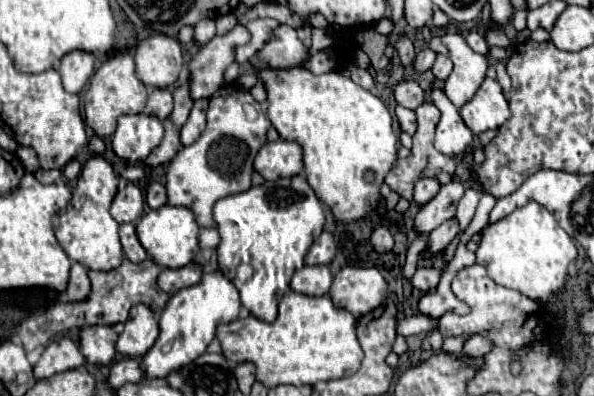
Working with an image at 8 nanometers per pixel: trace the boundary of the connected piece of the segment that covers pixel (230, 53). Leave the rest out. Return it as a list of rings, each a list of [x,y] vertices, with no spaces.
[[[236,25],[230,33],[214,37],[188,63],[190,97],[208,99],[224,85],[224,71],[234,61],[236,47],[248,43],[250,35],[244,25]]]

